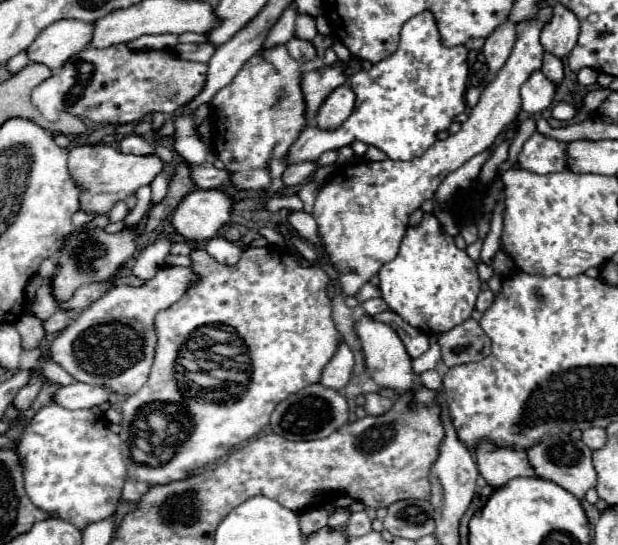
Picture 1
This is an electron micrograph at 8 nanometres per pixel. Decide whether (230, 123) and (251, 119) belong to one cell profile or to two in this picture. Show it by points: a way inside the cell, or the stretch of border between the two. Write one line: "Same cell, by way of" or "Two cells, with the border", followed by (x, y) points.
Same cell, by way of (242, 130)

